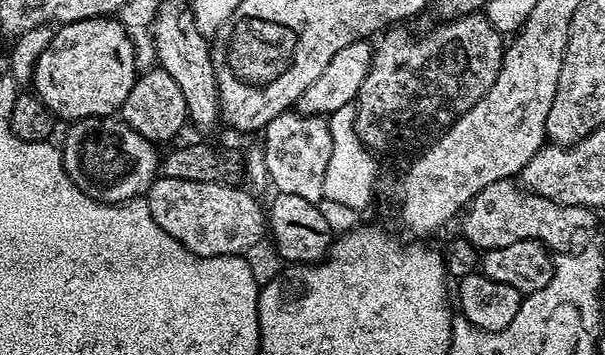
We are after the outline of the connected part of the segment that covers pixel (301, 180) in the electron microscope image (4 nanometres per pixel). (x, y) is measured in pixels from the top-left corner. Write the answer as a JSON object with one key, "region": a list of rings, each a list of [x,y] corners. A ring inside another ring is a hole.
{"region":[[[288,110],[273,118],[273,122],[269,122],[266,128],[262,129],[261,147],[265,154],[267,178],[272,185],[275,183],[276,193],[297,194],[314,204],[323,199],[325,170],[329,170],[329,154],[333,148],[333,134],[329,134],[327,119],[325,116],[302,116],[297,110]]]}

